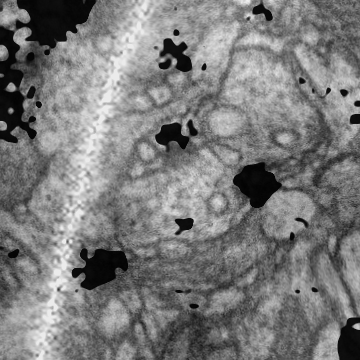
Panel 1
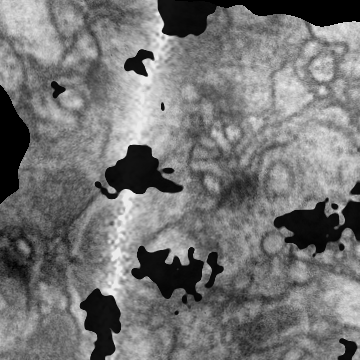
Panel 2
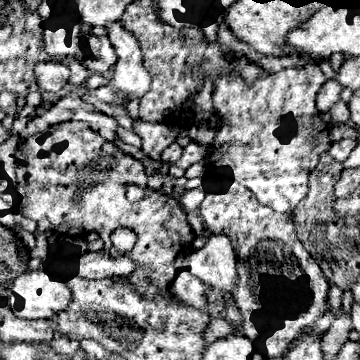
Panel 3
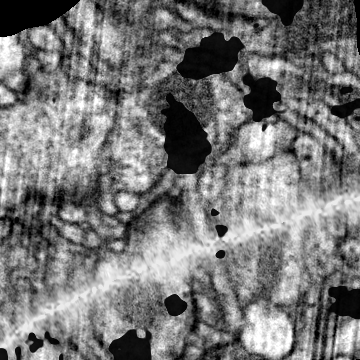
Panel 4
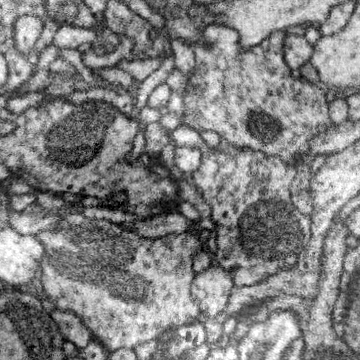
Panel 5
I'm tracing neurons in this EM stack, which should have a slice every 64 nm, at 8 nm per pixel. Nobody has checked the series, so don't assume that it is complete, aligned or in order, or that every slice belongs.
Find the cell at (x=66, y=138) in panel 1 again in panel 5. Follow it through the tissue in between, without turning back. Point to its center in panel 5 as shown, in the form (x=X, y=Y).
(x=247, y=98)

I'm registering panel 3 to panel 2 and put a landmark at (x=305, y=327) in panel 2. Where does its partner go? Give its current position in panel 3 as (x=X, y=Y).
(x=82, y=323)

